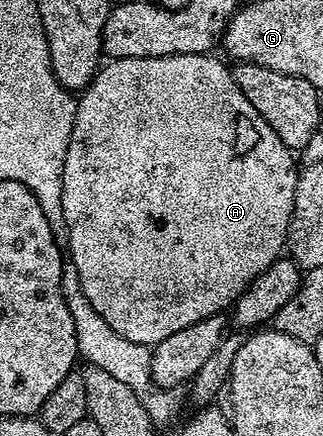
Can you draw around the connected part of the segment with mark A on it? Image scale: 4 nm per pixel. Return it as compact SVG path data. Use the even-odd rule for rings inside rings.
M214 54L110 60L99 67L93 82L77 97L76 103L78 109L74 115L68 154L64 158L62 223L66 240L70 243L68 260L76 266L84 298L92 302L96 314L100 314L100 318L104 318L104 322L120 334L120 338L147 346L164 342L168 334L176 334L176 330L185 330L196 322L204 322L204 318L225 313L242 291L283 255L298 185L295 153L286 148L284 142L276 138L276 130L272 130L272 126L256 114L256 106L252 106L252 102L244 98L244 90L236 86L233 71L225 68Z

